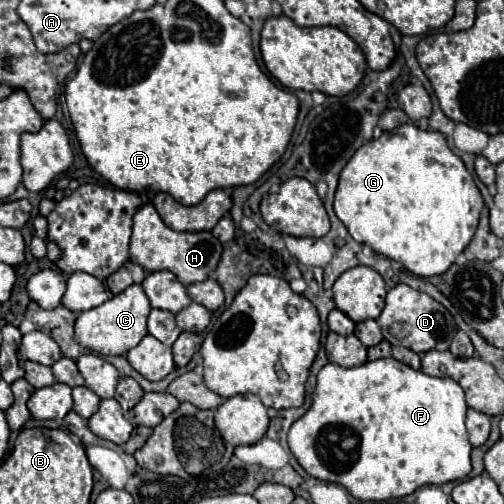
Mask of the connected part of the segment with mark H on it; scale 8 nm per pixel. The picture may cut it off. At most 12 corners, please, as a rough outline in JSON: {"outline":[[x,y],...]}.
{"outline":[[153,204],[133,216],[131,262],[181,284],[215,272],[211,232],[175,232]]}

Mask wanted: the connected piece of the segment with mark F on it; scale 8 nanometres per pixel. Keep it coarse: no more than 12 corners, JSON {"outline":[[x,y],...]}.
{"outline":[[327,364],[287,444],[361,502],[471,472],[465,394]]}

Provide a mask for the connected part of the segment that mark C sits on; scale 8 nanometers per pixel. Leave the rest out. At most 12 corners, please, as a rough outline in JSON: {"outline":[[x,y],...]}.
{"outline":[[139,284],[75,320],[75,340],[127,354],[147,336],[151,304]]}

